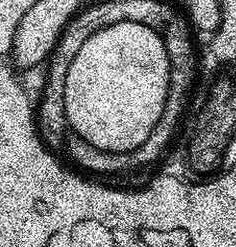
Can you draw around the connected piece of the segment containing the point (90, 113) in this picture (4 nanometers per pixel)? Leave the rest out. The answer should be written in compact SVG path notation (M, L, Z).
M118 21L85 39L65 75L65 115L72 134L110 153L128 153L157 127L169 87L165 43L141 23Z

